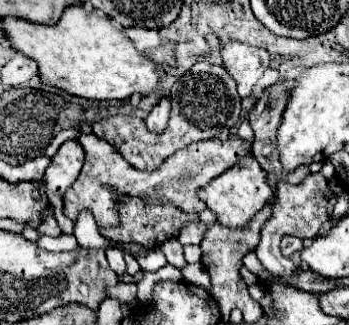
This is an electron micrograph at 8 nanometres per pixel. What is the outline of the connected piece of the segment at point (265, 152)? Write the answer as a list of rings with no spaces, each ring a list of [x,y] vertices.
[[[273,83],[269,87],[263,89],[263,93],[259,95],[259,99],[255,101],[253,109],[249,111],[249,123],[253,127],[253,133],[255,133],[255,141],[253,141],[253,155],[255,159],[259,161],[259,165],[267,171],[269,175],[269,183],[271,187],[275,187],[277,181],[289,181],[289,183],[301,183],[307,175],[309,175],[309,167],[297,167],[295,171],[291,173],[285,173],[281,163],[279,163],[279,151],[277,151],[277,129],[281,125],[281,119],[283,119],[283,111],[287,107],[287,101],[289,101],[289,87],[285,87],[283,83]]]

